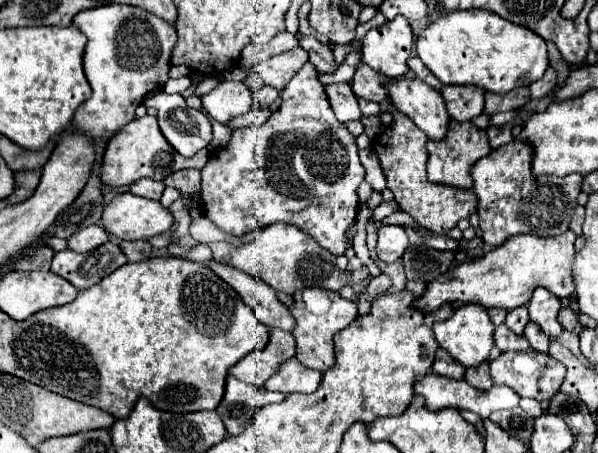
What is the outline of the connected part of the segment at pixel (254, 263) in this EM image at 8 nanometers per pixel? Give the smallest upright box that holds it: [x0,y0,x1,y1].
[227,223,369,295]

